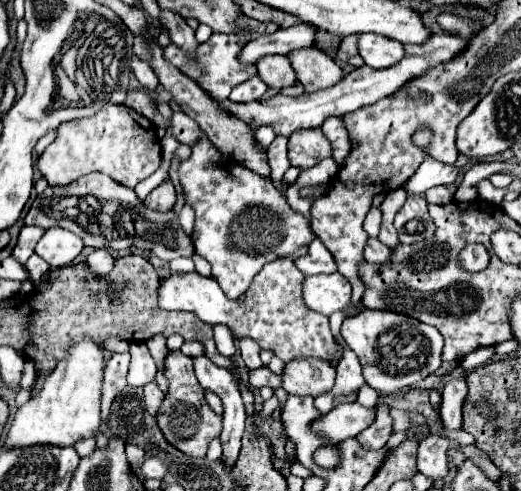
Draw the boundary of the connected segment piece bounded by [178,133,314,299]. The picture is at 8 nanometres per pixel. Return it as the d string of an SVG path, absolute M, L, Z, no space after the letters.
M202 133L202 137L192 145L192 155L180 163L178 173L184 191L184 201L196 213L192 243L196 247L196 253L202 255L212 265L212 279L218 281L228 299L238 299L238 295L250 287L254 275L262 269L266 261L278 257L298 259L308 251L308 245L314 239L308 221L286 203L286 197L278 193L270 179L240 165L238 161L234 161L234 157L224 155L208 139L206 133Z

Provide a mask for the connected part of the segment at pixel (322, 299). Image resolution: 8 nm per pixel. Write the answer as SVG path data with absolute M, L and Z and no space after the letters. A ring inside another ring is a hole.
M338 271L310 275L304 281L304 299L310 309L332 315L334 311L342 311L350 303L352 285Z

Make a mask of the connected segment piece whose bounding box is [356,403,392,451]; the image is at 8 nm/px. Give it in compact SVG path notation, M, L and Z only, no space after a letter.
M380 403L376 407L376 419L374 425L370 425L368 429L364 429L362 433L358 433L358 443L363 448L372 449L372 451L380 451L388 437L392 433L392 417L390 417L390 407L386 403Z

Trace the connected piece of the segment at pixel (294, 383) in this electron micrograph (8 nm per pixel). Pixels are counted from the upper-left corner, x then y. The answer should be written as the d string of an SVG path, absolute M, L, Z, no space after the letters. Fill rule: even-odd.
M296 357L284 365L282 387L292 395L318 397L332 389L336 367L316 357Z

